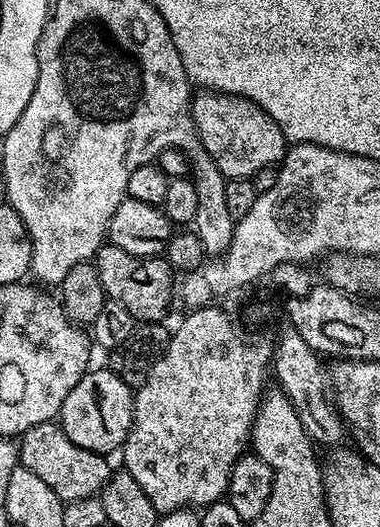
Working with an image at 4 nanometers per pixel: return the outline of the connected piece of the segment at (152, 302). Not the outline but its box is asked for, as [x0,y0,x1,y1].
[94,245,177,323]

